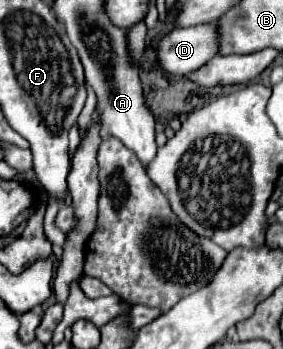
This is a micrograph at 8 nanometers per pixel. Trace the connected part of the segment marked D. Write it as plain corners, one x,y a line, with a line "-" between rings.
217,24
177,28
159,44
159,62
171,74
191,74
219,52

